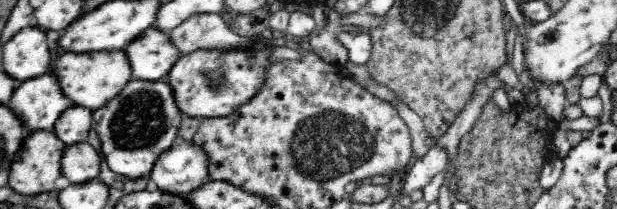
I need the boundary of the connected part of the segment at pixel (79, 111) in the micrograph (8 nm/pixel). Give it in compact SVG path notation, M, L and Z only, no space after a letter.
M74 105L61 114L54 131L67 146L86 142L94 125L92 123L94 113L95 111L88 107Z

